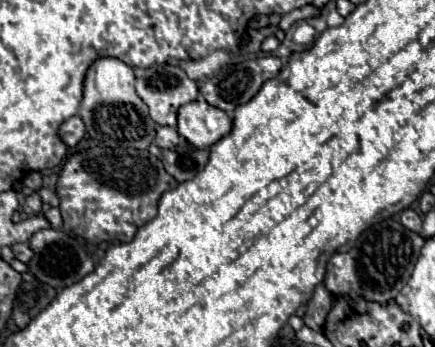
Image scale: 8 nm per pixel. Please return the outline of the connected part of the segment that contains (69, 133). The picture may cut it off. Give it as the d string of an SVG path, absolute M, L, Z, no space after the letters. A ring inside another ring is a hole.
M72 116L60 126L60 136L68 146L76 146L82 140L84 132L86 132L86 126L80 116Z

